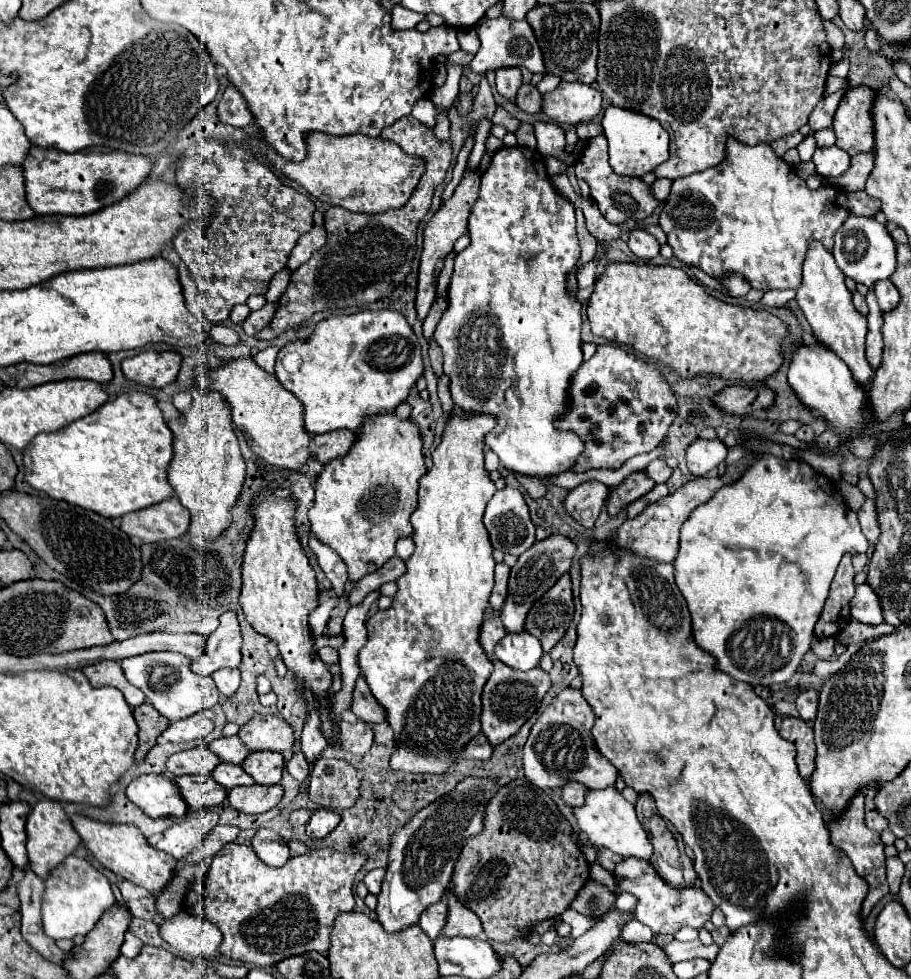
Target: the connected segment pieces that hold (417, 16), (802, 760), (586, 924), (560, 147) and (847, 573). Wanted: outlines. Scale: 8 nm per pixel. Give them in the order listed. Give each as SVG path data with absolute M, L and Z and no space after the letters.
M394 5L392 7L392 27L396 31L407 30L416 27L418 21L422 21L424 15L422 13L414 13L402 5Z
M786 717L780 725L780 735L786 741L792 741L796 745L796 763L798 771L804 779L810 779L810 773L814 773L814 759L816 759L816 745L814 745L814 731L812 725L800 717Z
M568 909L564 915L562 915L562 919L566 921L566 923L570 923L570 927L572 927L572 933L570 933L570 937L580 937L580 935L584 935L584 931L586 929L592 929L600 919L594 919L594 917L586 917L586 915L582 915L582 913L578 913L578 911L574 911L574 909Z
M534 123L534 133L538 139L538 151L542 155L554 155L562 159L564 163L572 163L572 157L564 153L566 141L564 141L564 129L556 123Z
M846 555L840 561L840 567L834 575L834 581L830 585L830 595L824 603L822 615L816 623L816 637L834 637L842 631L842 627L850 621L850 599L854 597L854 569L852 569L852 557Z

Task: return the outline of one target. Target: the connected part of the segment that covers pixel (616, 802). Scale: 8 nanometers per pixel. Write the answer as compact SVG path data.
M606 787L606 789L598 789L598 791L588 789L584 805L582 807L574 807L572 813L576 817L576 823L578 823L580 833L584 833L592 845L606 847L606 849L610 849L610 851L614 851L614 853L618 853L622 857L650 859L652 845L650 845L648 835L642 829L640 821L636 819L634 805L628 803L616 791L616 787Z

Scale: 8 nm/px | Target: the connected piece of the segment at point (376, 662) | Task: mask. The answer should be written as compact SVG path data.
M456 411L446 419L446 427L444 427L444 435L440 445L436 447L436 451L432 453L432 469L420 479L420 491L418 491L418 507L412 513L412 527L414 527L414 553L410 555L410 559L406 561L408 571L396 581L398 585L398 595L394 597L394 603L390 609L386 611L378 611L374 613L368 621L366 621L366 629L368 629L368 643L360 649L358 653L358 665L360 671L366 679L366 683L372 689L372 695L378 699L378 703L386 709L388 713L388 723L394 729L394 739L400 747L396 747L394 755L390 757L390 765L394 769L400 771L410 771L410 773L444 773L452 763L458 761L458 753L460 749L476 735L480 733L480 693L482 687L486 683L486 679L490 677L492 671L492 661L486 657L486 653L482 651L480 643L478 643L478 627L480 621L484 617L484 611L488 609L488 597L494 585L494 557L492 557L492 543L486 535L486 527L482 523L482 515L486 509L486 503L492 499L492 495L496 493L496 485L490 479L490 473L484 469L484 437L494 429L494 417L492 415L466 415L466 411Z

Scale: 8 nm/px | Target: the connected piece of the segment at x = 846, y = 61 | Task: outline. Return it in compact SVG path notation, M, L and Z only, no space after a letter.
M844 49L844 59L838 63L836 68L832 68L829 72L836 77L846 78L850 69L850 49Z

